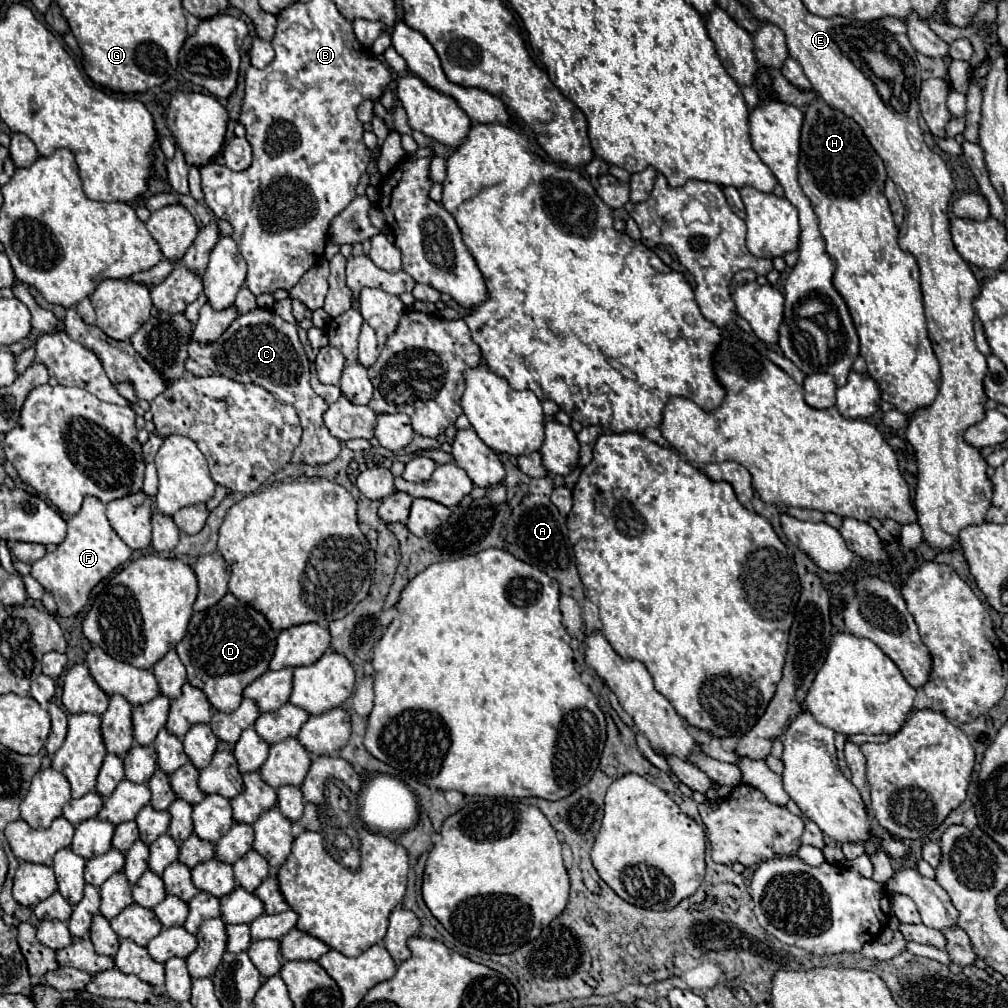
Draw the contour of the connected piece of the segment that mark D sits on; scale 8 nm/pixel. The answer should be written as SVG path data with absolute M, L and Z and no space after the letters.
M229 592L213 608L191 616L187 634L177 644L177 654L187 668L189 684L203 690L215 710L233 712L243 700L245 686L269 668L275 644L277 632L267 618Z

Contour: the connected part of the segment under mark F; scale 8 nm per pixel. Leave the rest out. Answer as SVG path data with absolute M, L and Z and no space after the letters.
M87 496L81 510L67 520L67 538L63 544L59 544L55 552L49 552L37 560L31 566L31 576L55 598L57 614L61 618L69 618L83 610L95 584L125 564L131 554L133 550L109 526L105 506L97 498Z

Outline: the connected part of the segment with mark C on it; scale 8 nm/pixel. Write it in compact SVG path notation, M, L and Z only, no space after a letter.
M255 308L241 314L219 340L211 344L199 344L193 338L187 344L189 358L185 368L195 376L225 376L237 382L253 382L269 390L277 400L291 404L303 426L303 440L295 448L291 462L303 464L327 464L337 458L341 442L331 436L323 424L323 412L327 402L315 394L309 382L309 358L299 340L295 324L285 322L275 310Z

